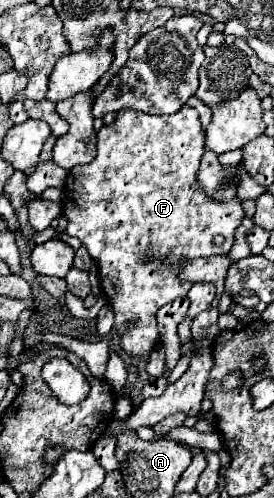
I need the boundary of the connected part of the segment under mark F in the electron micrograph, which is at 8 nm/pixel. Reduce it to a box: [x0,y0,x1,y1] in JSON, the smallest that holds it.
[61,106,245,362]

